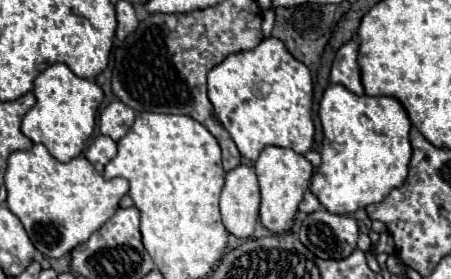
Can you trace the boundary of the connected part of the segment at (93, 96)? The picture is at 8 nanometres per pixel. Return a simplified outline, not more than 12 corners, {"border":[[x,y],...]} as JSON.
{"border":[[65,63],[35,77],[21,133],[57,161],[79,157],[101,87]]}

